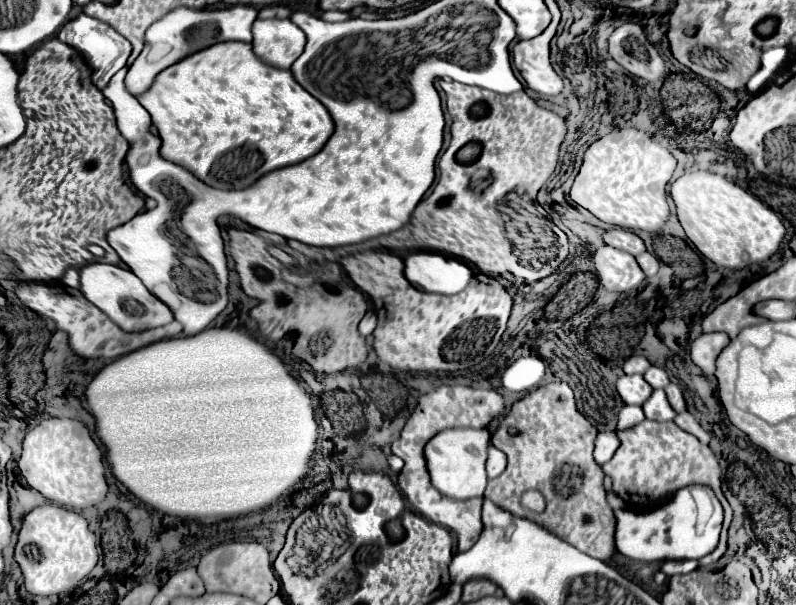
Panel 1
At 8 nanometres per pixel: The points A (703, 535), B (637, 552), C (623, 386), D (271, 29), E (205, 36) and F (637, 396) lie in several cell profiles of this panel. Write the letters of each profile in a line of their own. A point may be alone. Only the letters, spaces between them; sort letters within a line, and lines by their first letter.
A B
C F
D
E

